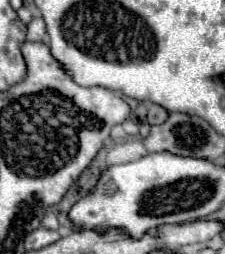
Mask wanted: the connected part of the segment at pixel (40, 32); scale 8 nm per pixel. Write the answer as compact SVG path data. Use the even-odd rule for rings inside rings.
M32 19L32 23L28 25L28 33L26 33L26 41L44 41L46 37L46 25L42 19Z

